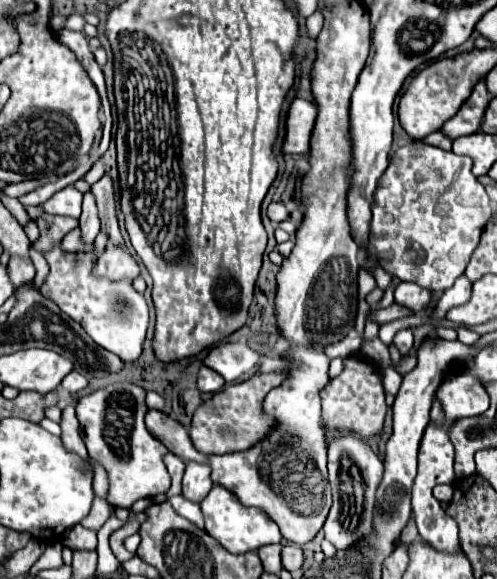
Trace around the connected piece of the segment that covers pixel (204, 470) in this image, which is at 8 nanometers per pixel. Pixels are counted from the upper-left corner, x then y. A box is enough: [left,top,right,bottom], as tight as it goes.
[182,463,212,503]

